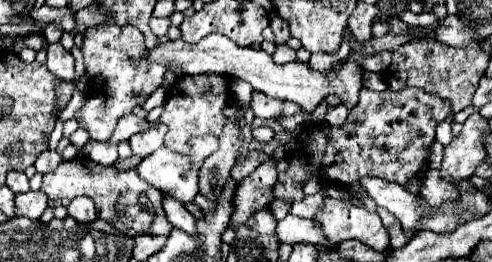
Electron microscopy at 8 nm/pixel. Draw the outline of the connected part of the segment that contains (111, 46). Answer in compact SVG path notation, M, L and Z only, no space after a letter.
M101 25L87 29L83 35L83 63L89 81L101 85L103 91L89 93L85 105L75 113L79 127L83 127L91 139L107 141L123 115L129 115L135 107L141 107L147 97L161 87L165 81L167 67L159 63L151 63L147 59L147 49L143 43L143 35L135 27L117 27L117 25Z

